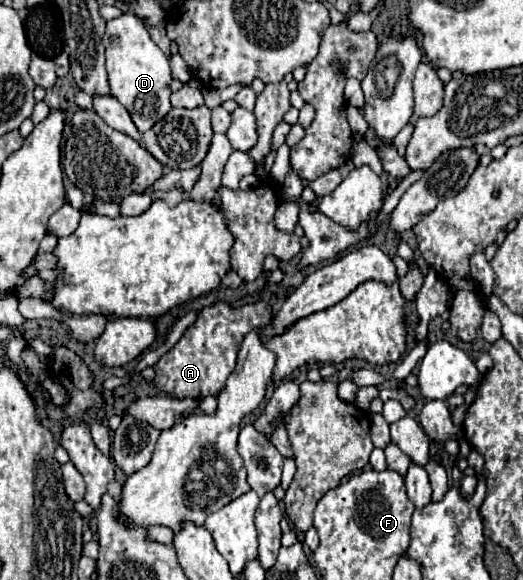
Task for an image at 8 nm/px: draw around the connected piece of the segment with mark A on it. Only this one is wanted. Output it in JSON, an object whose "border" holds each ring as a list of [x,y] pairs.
{"border":[[[258,300],[234,310],[226,302],[216,302],[202,308],[198,320],[186,328],[182,338],[154,364],[154,370],[158,366],[156,388],[176,398],[218,396],[218,392],[226,386],[226,378],[234,372],[244,336],[250,330],[266,326],[266,304],[268,302]]]}

